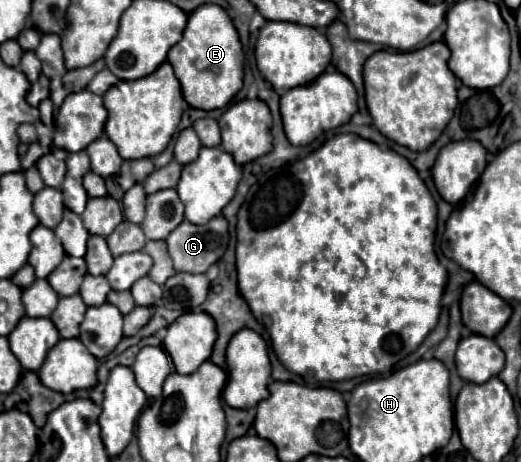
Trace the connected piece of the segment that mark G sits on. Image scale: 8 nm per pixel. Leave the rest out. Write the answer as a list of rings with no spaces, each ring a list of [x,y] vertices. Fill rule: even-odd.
[[[222,215],[206,225],[182,221],[166,239],[174,269],[186,273],[206,273],[224,255],[228,241],[228,221]]]

